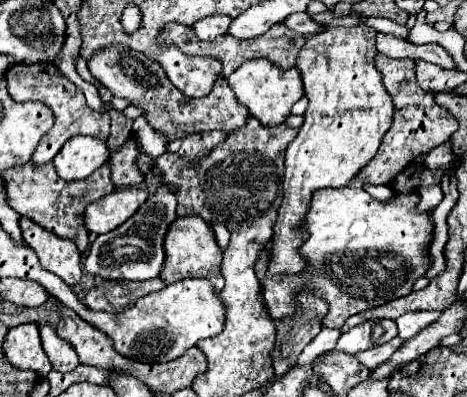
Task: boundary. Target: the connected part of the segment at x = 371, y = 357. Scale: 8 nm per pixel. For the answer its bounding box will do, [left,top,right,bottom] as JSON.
[355,338,405,372]

